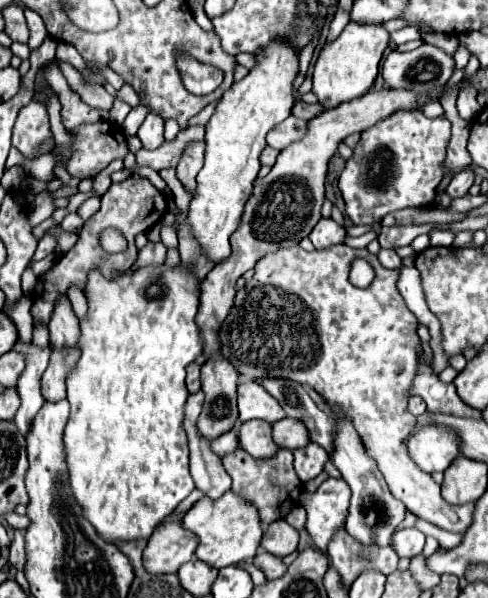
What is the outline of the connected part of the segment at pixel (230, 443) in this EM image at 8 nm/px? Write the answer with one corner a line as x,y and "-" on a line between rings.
237,420
237,424
235,424
235,428
233,430
229,430
227,434
223,434
223,436
219,436
219,438
215,438
215,440
211,440
211,446
213,446
213,452
219,456
219,458
223,458
225,454
229,454
229,452
233,452
233,450
237,450
237,446
239,446
239,442
237,442
237,436
235,436
235,430
241,426
241,422

